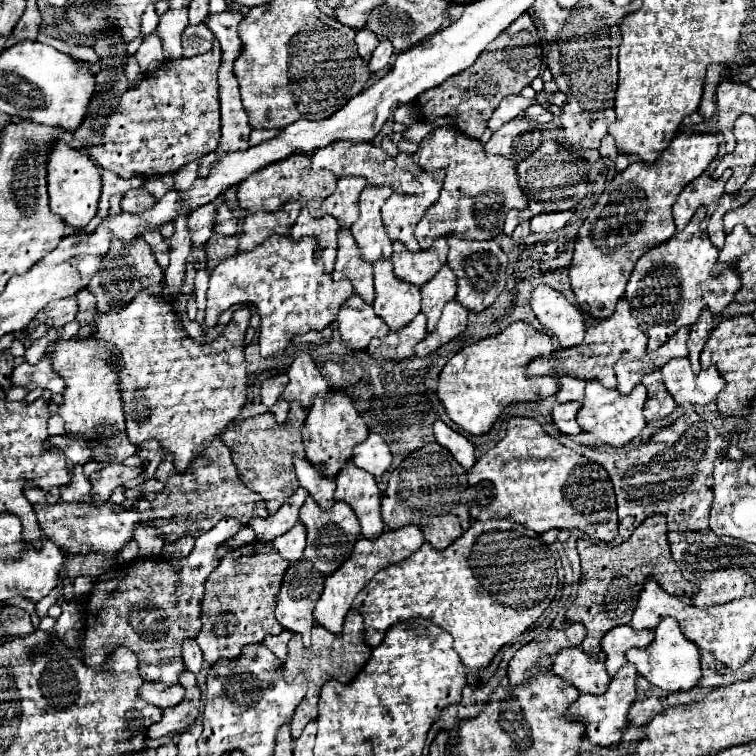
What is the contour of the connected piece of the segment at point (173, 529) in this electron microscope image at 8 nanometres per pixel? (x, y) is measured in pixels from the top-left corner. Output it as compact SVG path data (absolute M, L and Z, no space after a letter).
M215 438L211 446L191 464L185 474L175 474L165 482L165 490L159 494L149 494L145 500L155 512L153 526L159 530L159 536L165 542L173 542L181 536L201 536L211 530L223 518L235 518L243 526L249 526L253 518L265 518L267 508L259 494L249 490L237 476L237 468L231 460L229 448Z

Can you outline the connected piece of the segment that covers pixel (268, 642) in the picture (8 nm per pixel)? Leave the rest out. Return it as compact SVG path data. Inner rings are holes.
M283 630L283 632L277 634L277 636L267 636L263 644L265 644L267 648L271 648L271 652L277 654L281 662L285 662L285 660L287 660L287 642L291 640L291 636L293 636L293 634L291 634L289 630Z

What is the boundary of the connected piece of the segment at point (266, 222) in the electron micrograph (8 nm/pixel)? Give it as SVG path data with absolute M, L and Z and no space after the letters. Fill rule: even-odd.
M287 202L285 208L281 208L281 212L249 214L239 232L237 252L257 248L257 244L263 244L273 234L287 236L299 216L299 210L301 210L301 202Z

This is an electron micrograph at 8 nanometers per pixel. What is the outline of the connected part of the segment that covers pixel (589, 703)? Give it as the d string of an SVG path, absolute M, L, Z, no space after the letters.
M625 664L617 676L611 680L609 690L601 696L593 696L593 694L581 694L577 702L571 704L569 708L569 716L573 716L575 720L581 720L587 726L587 738L603 748L615 748L621 744L621 736L623 730L629 726L627 722L627 710L629 706L635 702L635 678L637 678L637 670L633 668L633 664Z

